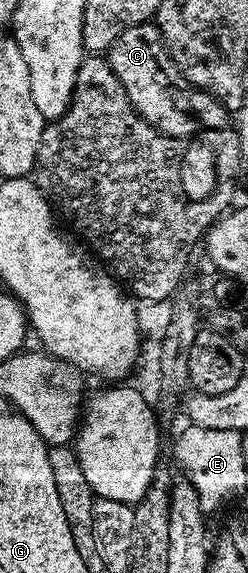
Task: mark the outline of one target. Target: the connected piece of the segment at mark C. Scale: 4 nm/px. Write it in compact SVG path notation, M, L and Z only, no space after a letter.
M155 21L140 22L137 26L126 28L112 41L106 57L114 76L118 76L120 86L126 88L126 96L132 106L159 133L168 138L188 140L199 135L202 130L229 129L230 112L223 102L197 86L176 86L178 71L168 49L164 47L164 37Z

